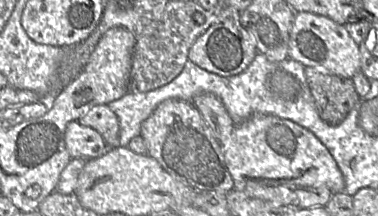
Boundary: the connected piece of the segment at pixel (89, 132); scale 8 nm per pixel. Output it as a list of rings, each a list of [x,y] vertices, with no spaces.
[[[78,121],[67,124],[64,141],[71,158],[93,159],[104,155],[109,147],[103,137],[94,129]]]

